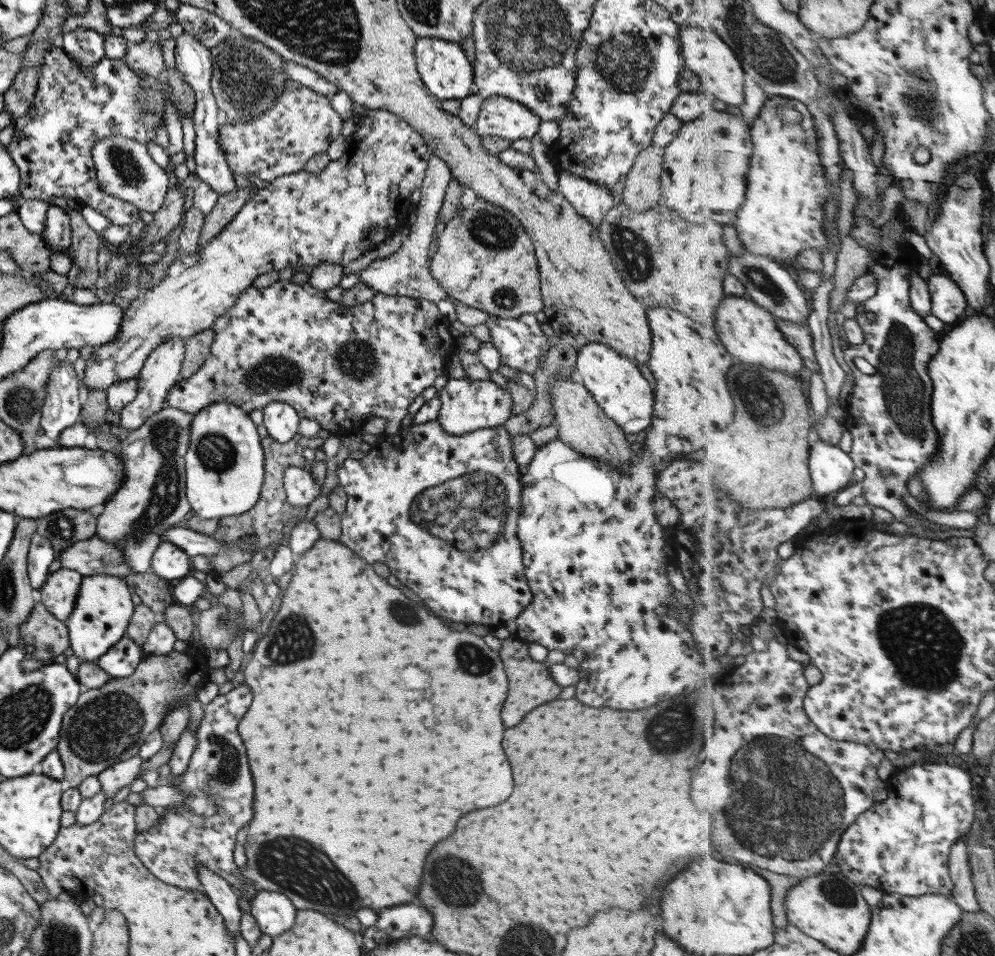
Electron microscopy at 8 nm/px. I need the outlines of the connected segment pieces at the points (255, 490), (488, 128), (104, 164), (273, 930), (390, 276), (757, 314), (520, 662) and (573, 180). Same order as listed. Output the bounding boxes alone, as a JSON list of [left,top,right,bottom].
[[184,402,265,518],[475,96,541,141],[92,134,174,212],[251,891,297,937],[358,152,491,326],[718,296,804,373],[500,636,562,728],[557,171,617,226]]

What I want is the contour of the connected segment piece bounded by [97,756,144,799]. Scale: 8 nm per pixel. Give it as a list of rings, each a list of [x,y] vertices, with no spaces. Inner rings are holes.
[[[134,756],[129,760],[106,768],[104,772],[98,774],[101,790],[106,793],[107,799],[114,797],[121,788],[132,784],[138,778],[143,762],[140,757]]]

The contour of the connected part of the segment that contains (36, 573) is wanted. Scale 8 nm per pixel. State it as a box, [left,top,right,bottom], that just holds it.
[27,532,54,590]

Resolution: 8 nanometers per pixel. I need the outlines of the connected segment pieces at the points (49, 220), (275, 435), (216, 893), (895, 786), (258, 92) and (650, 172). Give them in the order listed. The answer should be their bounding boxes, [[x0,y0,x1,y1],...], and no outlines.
[[42,205,71,251],[263,402,300,443],[197,865,242,940],[837,764,978,896],[210,36,289,123],[620,144,664,213]]

